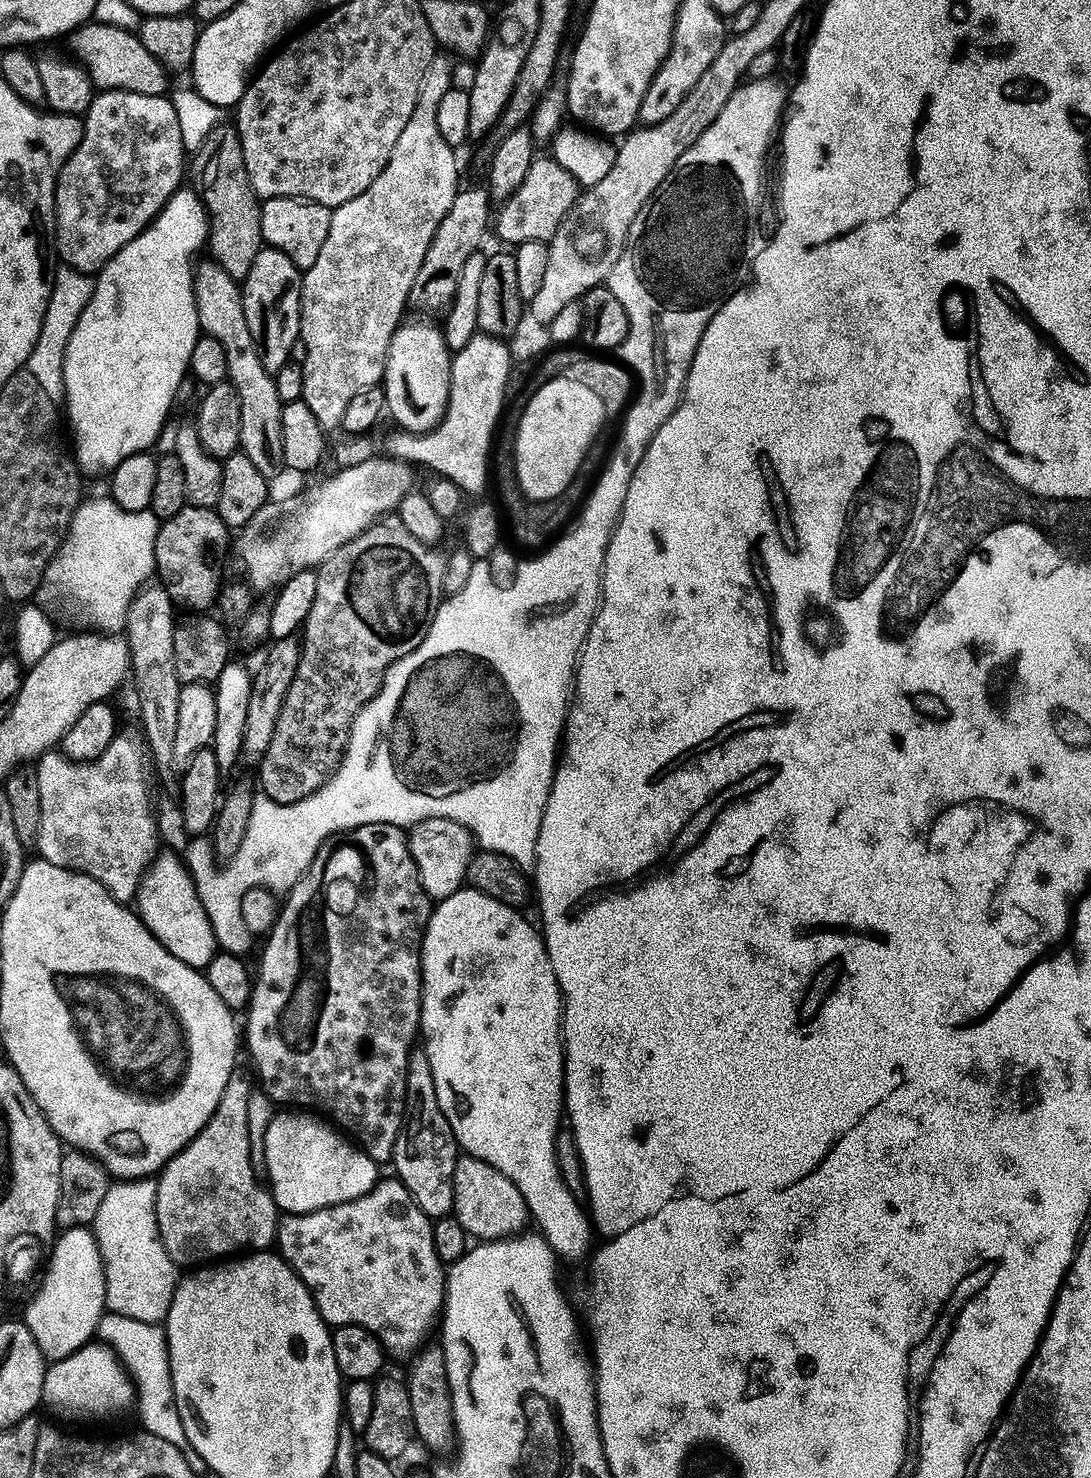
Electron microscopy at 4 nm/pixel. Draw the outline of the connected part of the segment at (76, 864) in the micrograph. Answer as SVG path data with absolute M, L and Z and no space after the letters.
M117 734L110 742L110 746L106 746L106 750L102 750L102 754L93 760L79 761L69 760L60 750L49 750L35 761L35 768L38 778L39 797L41 798L41 821L38 822L38 830L34 843L35 850L39 859L49 860L54 866L62 866L69 868L72 872L81 872L90 878L94 878L98 882L102 882L102 886L106 886L106 890L112 897L121 902L128 902L135 897L136 890L140 886L140 880L144 876L144 869L152 863L156 848L156 820L152 817L152 800L148 797L148 772L144 769L144 760L146 764L146 752L142 747L141 741L136 740L132 736L124 736Z

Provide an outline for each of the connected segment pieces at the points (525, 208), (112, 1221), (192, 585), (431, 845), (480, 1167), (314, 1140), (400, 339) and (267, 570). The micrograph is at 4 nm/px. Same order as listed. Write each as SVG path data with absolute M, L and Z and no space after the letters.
M537 155L532 161L530 170L526 173L526 178L513 194L513 196L501 203L498 210L500 213L495 213L494 216L494 232L497 232L502 239L508 243L508 246L515 246L522 242L530 242L531 240L549 241L552 235L558 230L558 226L566 218L568 211L576 205L576 197L582 191L581 185L576 183L576 179L570 174L570 170L566 170L561 164L552 159L551 155Z
M122 1180L109 1183L106 1198L98 1206L94 1221L98 1250L102 1254L105 1270L105 1305L107 1311L117 1312L126 1318L138 1318L138 1322L160 1324L167 1321L172 1295L178 1283L178 1265L166 1254L158 1234L156 1221L156 1180Z
M188 504L174 518L161 523L154 538L155 579L166 590L177 609L189 608L189 613L204 614L217 603L222 577L216 563L228 544L230 529L222 522L215 508L199 508Z
M430 818L411 825L407 837L408 850L426 894L439 902L460 891L474 855L474 841L468 828L450 818Z
M467 1154L461 1155L454 1166L452 1211L469 1237L480 1242L507 1240L523 1233L530 1224L530 1213L518 1186L514 1186L506 1174L494 1170L494 1166L482 1162L482 1158Z
M280 1110L265 1126L264 1168L268 1171L267 1183L270 1185L277 1209L284 1214L313 1212L342 1202L350 1202L354 1198L366 1195L378 1179L378 1165L365 1154L363 1148L341 1135L331 1123L304 1110Z
M416 320L413 324L401 323L392 335L388 347L388 357L384 360L384 379L382 387L388 403L387 415L397 420L399 427L405 432L429 432L444 417L444 409L448 407L448 391L450 390L450 374L452 373L452 356L444 341L443 331L432 324L423 324Z
M374 454L365 462L337 469L336 472L313 490L308 488L289 498L269 499L250 518L247 529L264 535L260 542L250 545L242 554L247 563L245 577L255 591L266 590L273 583L273 586L284 583L294 573L319 567L334 550L354 539L382 515L397 509L402 498L414 486L413 467L404 460L384 454Z

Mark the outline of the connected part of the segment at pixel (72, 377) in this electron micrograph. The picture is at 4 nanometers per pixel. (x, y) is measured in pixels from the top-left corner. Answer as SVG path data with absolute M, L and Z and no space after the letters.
M181 186L166 202L164 209L153 218L151 224L130 242L126 242L126 246L122 246L122 250L118 250L118 254L114 254L114 258L110 258L110 262L106 262L95 277L94 294L90 298L90 302L86 302L86 306L82 310L82 314L74 326L74 334L70 334L70 342L66 342L66 358L64 359L64 399L62 408L66 413L67 427L68 424L72 427L73 441L71 440L71 443L74 445L74 455L76 463L80 465L81 473L111 473L112 469L118 466L118 462L122 462L122 458L130 458L130 454L149 451L153 447L151 444L159 438L160 431L163 430L164 423L168 420L168 411L171 410L172 403L176 400L176 391L179 390L184 376L186 380L190 354L194 350L194 342L202 334L198 314L196 313L196 303L194 302L192 274L194 261L197 259L196 251L205 247L207 239L208 216L204 213L204 203L200 201L200 197L196 195L191 187Z

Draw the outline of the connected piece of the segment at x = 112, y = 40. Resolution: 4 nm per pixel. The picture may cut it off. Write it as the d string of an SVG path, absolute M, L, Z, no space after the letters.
M89 22L67 33L67 40L69 48L67 51L77 64L84 67L86 74L92 79L93 89L105 92L133 92L147 96L162 96L169 91L168 69L162 67L158 58L154 58L154 54L146 50L146 46L142 46L135 31Z

